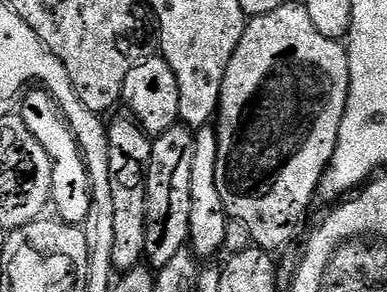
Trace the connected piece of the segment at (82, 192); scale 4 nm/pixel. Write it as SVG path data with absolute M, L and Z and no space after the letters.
M35 87L23 95L19 112L28 131L39 141L52 161L50 200L52 208L55 207L58 213L58 220L64 224L82 226L89 218L93 203L90 175L86 171L85 158L81 154L77 140L66 123L57 101L45 89Z

